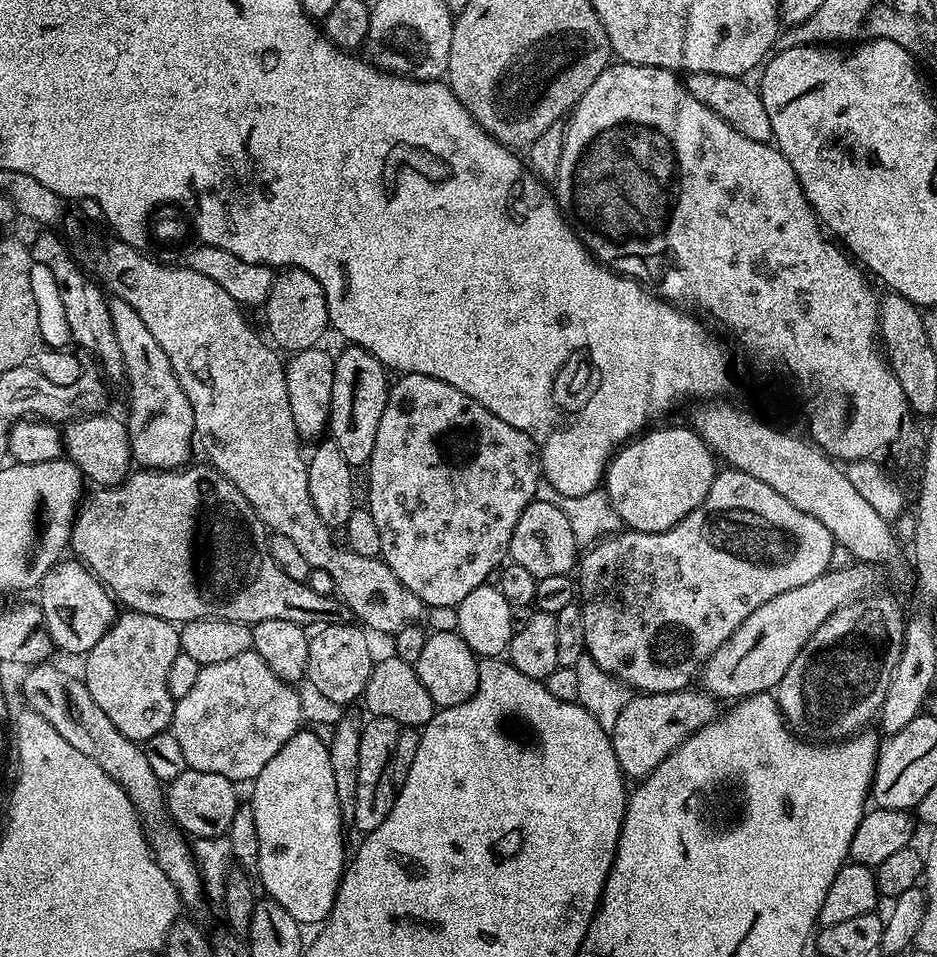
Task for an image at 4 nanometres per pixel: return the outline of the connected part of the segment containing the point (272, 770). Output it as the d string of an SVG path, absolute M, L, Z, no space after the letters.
M299 730L294 733L288 742L275 754L270 762L266 763L262 772L256 776L252 788L252 800L250 806L254 810L254 822L258 826L258 866L255 871L258 876L258 884L261 889L266 891L267 899L278 902L278 906L282 906L282 910L286 910L286 914L290 914L290 918L294 918L302 926L308 924L316 924L315 926L323 925L328 916L332 912L332 907L336 901L336 891L340 885L340 877L344 875L346 867L346 855L344 856L344 831L346 825L342 814L338 810L338 794L334 790L334 769L330 767L330 754L325 737L320 737L316 732L306 732Z

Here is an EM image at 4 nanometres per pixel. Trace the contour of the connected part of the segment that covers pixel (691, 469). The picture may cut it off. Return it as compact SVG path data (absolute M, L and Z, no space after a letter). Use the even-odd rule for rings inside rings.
M664 426L646 430L617 448L616 455L608 463L608 471L604 477L603 487L614 510L620 515L621 525L627 526L633 532L661 532L670 530L670 526L682 522L682 518L686 518L686 514L690 514L690 510L697 508L706 498L706 494L710 494L710 486L718 471L717 457L691 427L660 427Z

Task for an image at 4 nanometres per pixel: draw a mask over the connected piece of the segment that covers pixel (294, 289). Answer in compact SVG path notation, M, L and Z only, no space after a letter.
M301 268L281 271L273 279L268 301L263 304L262 312L265 322L268 323L267 335L271 343L284 354L317 347L322 341L320 339L323 338L324 331L327 333L330 328L326 294L322 286L318 286L318 278Z

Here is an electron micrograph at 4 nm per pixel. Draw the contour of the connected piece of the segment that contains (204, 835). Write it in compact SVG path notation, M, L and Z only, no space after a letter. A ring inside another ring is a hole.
M188 768L174 778L166 788L166 811L173 824L192 838L213 840L227 833L238 807L237 785L230 778L205 770Z

